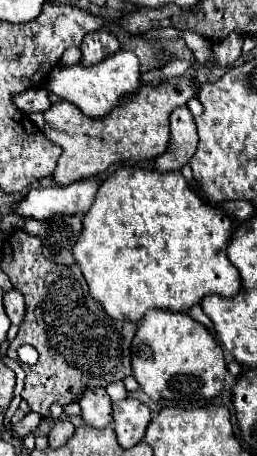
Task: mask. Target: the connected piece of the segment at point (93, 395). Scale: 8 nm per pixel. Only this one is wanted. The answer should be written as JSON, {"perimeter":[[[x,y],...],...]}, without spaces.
{"perimeter":[[[91,388],[79,400],[81,416],[87,426],[105,428],[111,424],[111,400],[103,388]]]}

